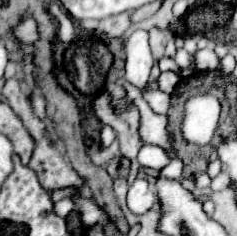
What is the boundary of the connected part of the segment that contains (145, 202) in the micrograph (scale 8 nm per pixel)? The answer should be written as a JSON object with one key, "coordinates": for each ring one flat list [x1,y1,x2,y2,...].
{"coordinates":[[135,179,135,183,131,185,129,193,127,193,127,207,131,213,135,215,143,215,147,213,157,201,155,191,151,189,151,185,145,179]]}

